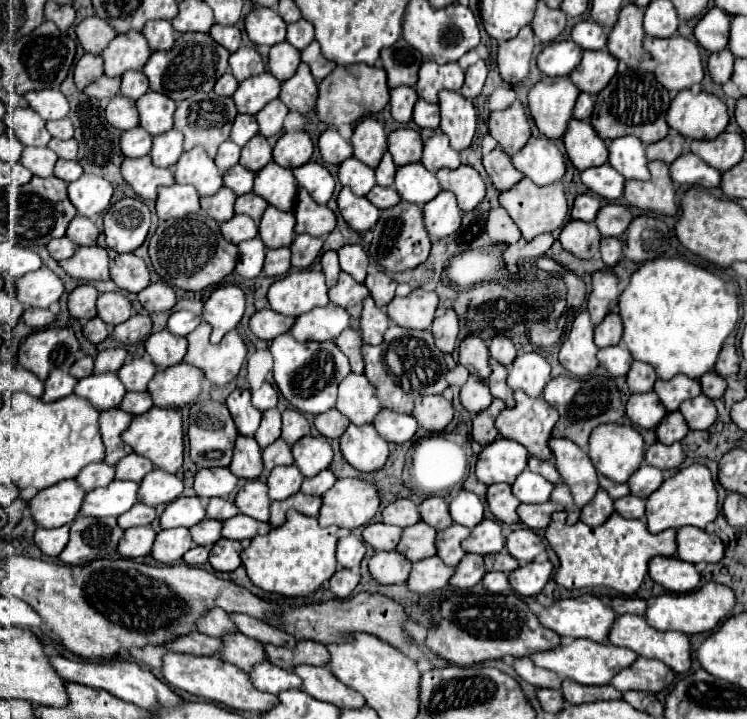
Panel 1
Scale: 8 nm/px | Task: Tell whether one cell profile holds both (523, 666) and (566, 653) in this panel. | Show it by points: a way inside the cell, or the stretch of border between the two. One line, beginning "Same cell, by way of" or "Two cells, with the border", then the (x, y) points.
Two cells, with the border (530, 656), (537, 666), (540, 666), (541, 668), (547, 670), (552, 670), (554, 673), (557, 673), (559, 674), (559, 676), (562, 676), (564, 679)

